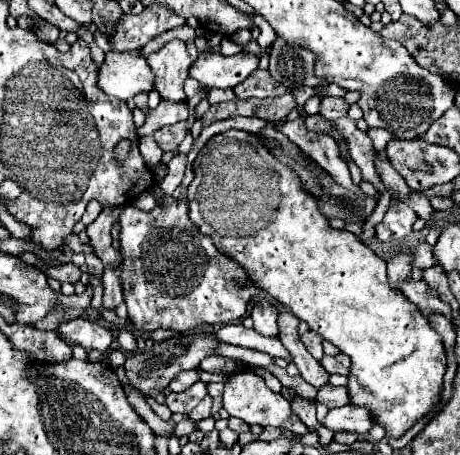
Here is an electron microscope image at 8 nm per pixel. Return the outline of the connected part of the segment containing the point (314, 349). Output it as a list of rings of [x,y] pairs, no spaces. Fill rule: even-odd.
[[[305,331],[303,335],[301,335],[301,341],[303,341],[303,345],[307,347],[307,351],[319,361],[321,357],[323,357],[323,347],[321,347],[321,335],[319,333],[315,333],[315,331]]]

